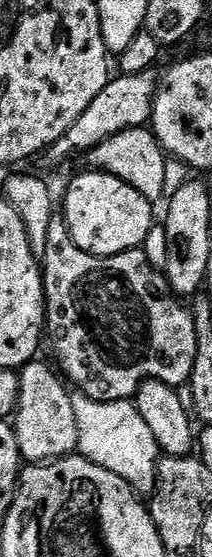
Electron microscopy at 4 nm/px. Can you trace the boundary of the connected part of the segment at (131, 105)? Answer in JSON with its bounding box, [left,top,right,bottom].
[40,70,159,167]

